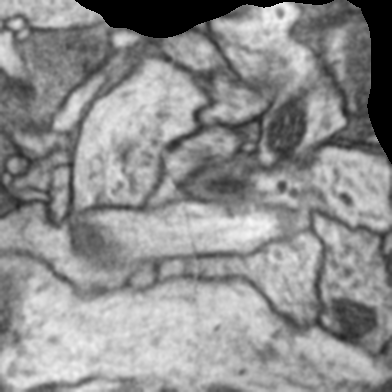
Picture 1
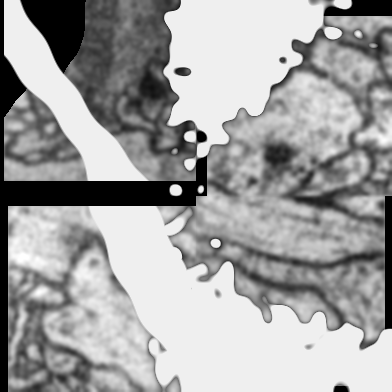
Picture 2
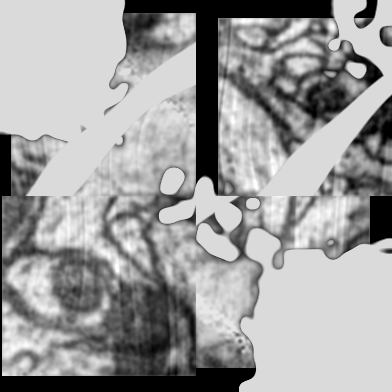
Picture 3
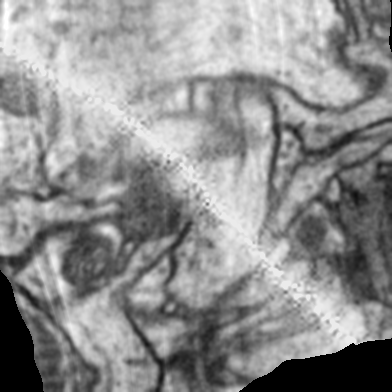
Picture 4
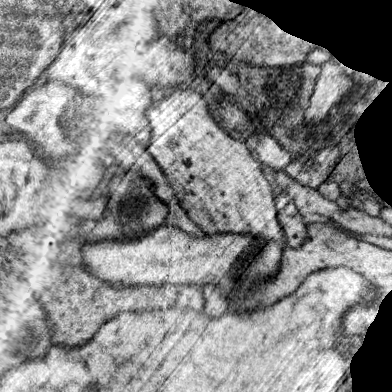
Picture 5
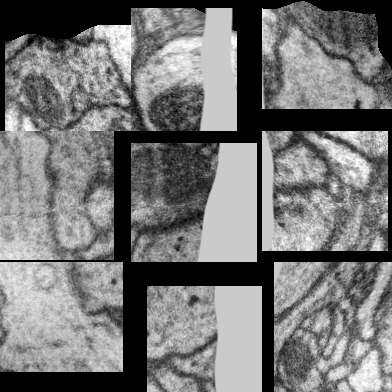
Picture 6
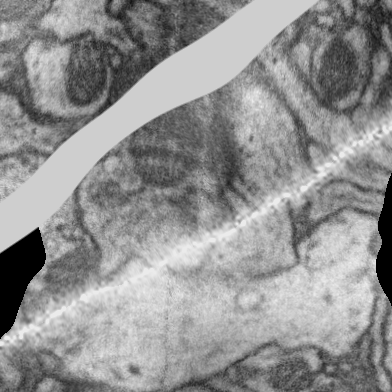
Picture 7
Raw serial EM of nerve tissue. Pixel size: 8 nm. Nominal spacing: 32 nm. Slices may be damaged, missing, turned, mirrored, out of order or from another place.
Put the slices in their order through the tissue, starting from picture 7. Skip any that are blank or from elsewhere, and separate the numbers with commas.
7, 6, 3, 4, 5, 1, 2

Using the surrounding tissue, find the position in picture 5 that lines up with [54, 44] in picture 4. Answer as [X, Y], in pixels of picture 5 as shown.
[86, 372]

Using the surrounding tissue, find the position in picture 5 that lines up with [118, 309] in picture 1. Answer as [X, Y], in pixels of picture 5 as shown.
[232, 340]

